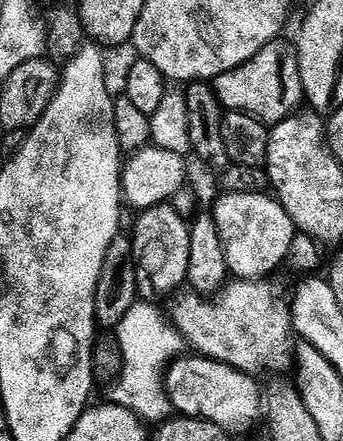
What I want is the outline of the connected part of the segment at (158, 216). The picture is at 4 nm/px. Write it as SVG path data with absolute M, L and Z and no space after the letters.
M166 204L140 211L136 218L137 223L131 229L131 237L134 250L139 252L138 295L145 300L156 299L156 294L176 295L186 285L187 260L191 260L191 236L186 215L177 211L172 204Z

